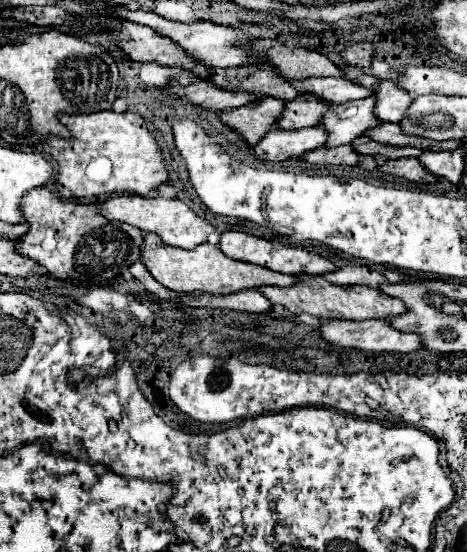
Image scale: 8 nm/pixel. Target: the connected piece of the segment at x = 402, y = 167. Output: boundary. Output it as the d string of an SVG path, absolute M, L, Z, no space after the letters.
M414 157L386 161L386 163L380 165L380 171L392 173L396 177L404 177L404 179L416 181L416 183L422 183L422 179L428 175L428 171L422 167L422 163L418 159L414 159Z

